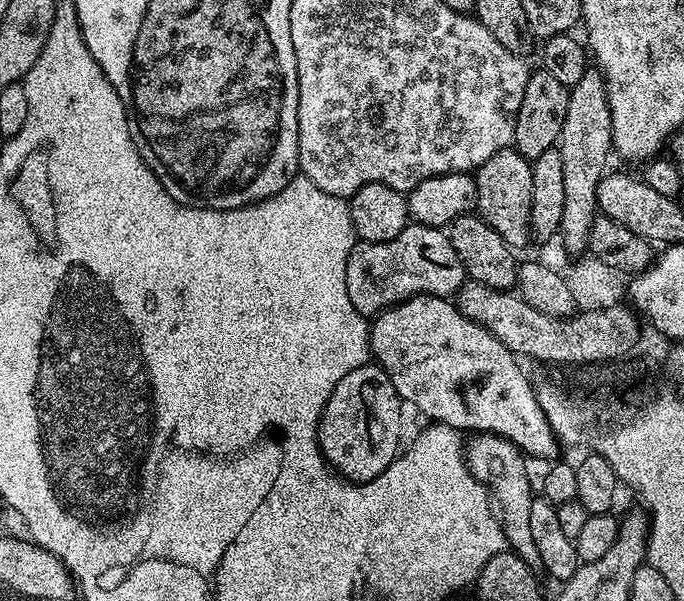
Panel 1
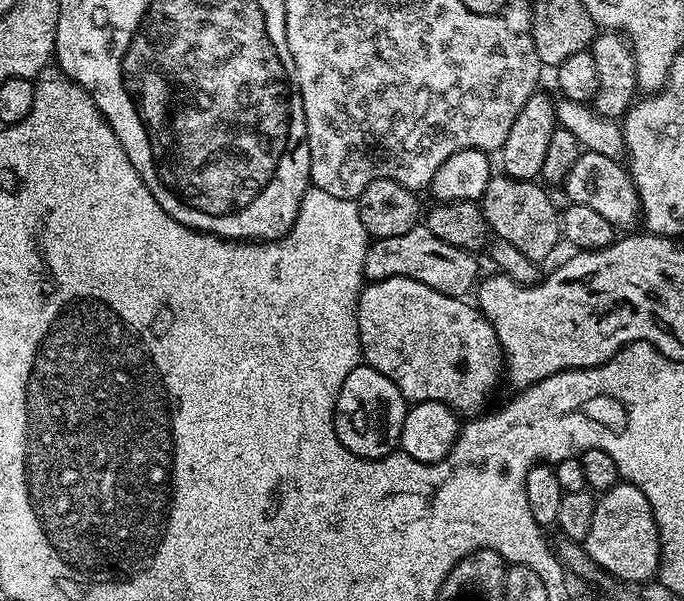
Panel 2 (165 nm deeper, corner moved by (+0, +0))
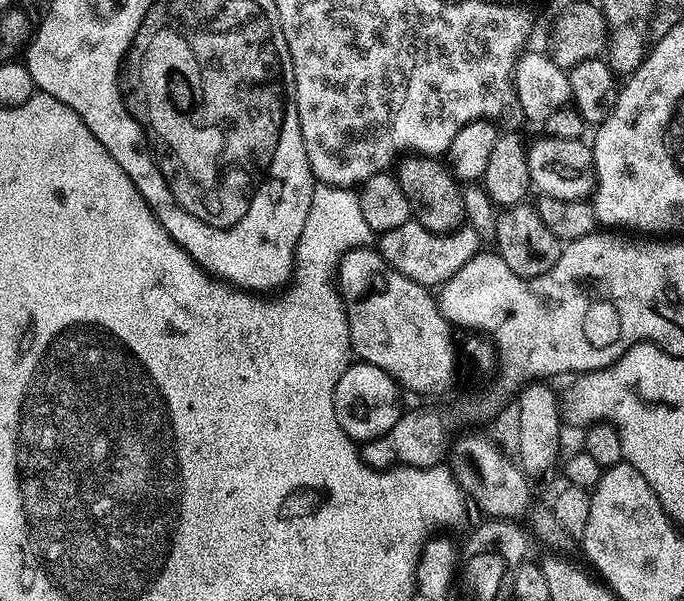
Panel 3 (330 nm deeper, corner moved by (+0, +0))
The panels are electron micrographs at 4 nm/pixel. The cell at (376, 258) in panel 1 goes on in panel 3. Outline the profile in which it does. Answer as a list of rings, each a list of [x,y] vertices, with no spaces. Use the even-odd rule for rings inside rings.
[[[414,218],[394,230],[379,233],[378,244],[379,240],[381,258],[398,270],[398,274],[425,286],[439,286],[454,278],[454,274],[458,274],[458,270],[462,270],[462,266],[466,266],[466,262],[470,262],[482,248],[482,237],[472,228],[461,226],[453,232],[434,233]]]

